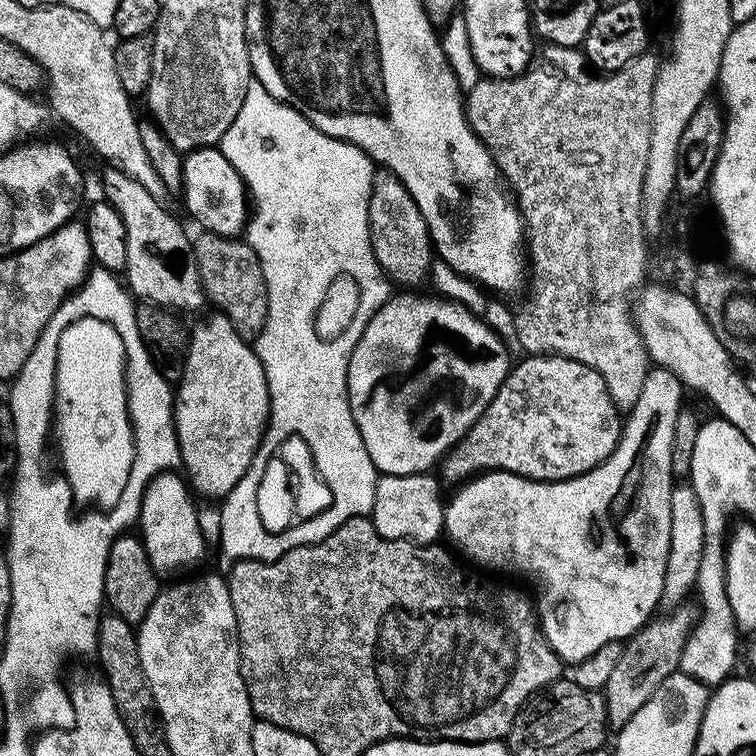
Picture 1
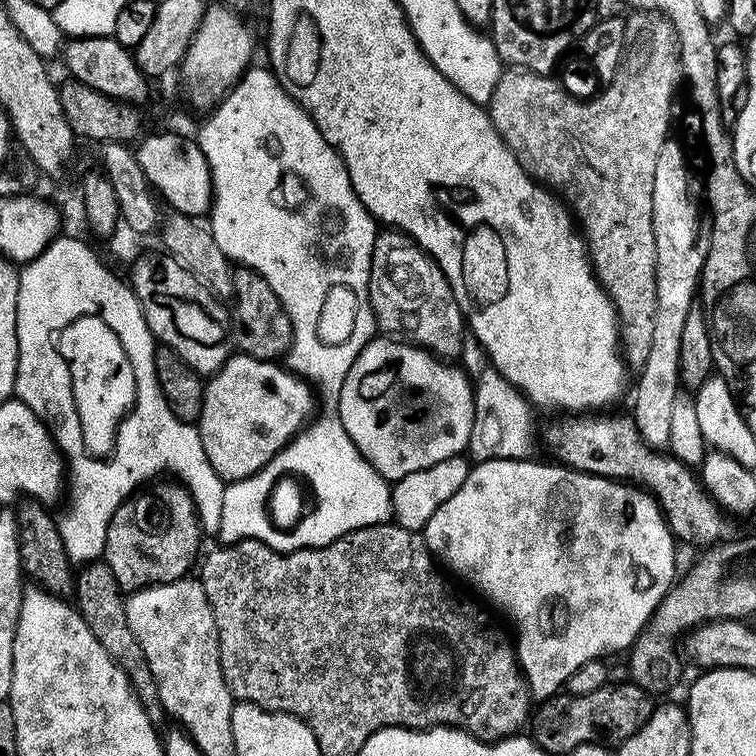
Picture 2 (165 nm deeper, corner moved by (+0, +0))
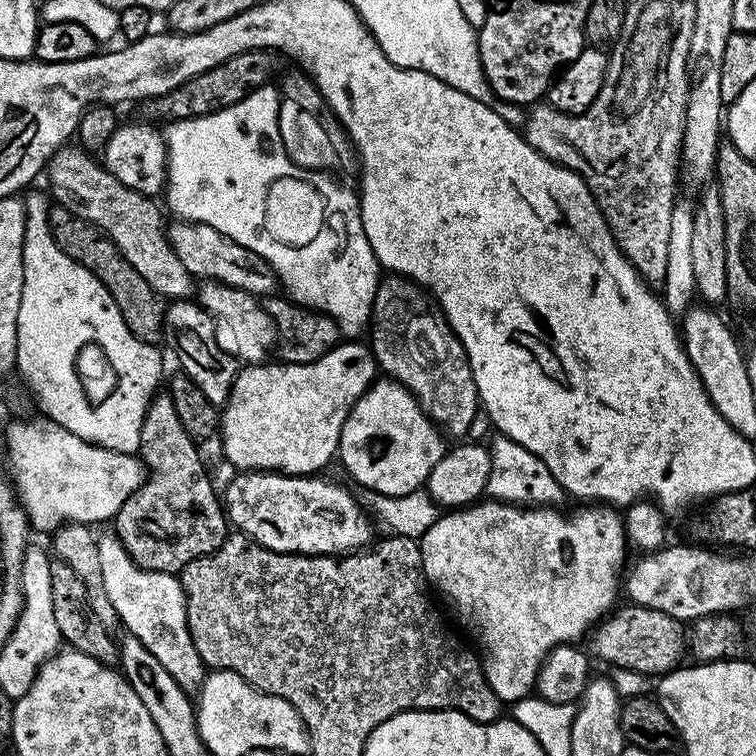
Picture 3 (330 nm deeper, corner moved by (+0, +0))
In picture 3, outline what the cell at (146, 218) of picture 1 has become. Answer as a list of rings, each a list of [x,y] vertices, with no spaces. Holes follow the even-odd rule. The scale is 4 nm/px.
[[[191,299],[173,300],[164,309],[164,332],[180,359],[179,367],[198,386],[198,390],[202,390],[202,394],[206,394],[206,398],[217,406],[227,404],[232,384],[236,381],[238,361],[218,346],[211,316]]]

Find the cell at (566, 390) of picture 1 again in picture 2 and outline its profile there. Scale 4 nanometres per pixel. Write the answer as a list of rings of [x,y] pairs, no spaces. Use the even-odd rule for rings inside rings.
[[[568,414],[556,420],[544,432],[544,440],[555,459],[575,472],[589,472],[607,480],[631,482],[643,486],[664,511],[668,529],[681,545],[693,544],[707,550],[733,535],[732,524],[719,504],[708,495],[701,477],[691,467],[671,454],[661,454],[640,439],[640,431],[631,415],[600,416],[604,414]]]

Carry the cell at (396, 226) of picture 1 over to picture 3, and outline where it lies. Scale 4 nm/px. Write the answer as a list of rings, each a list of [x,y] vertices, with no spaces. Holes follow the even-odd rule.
[[[388,274],[381,279],[376,297],[372,303],[372,319],[370,321],[370,347],[379,371],[389,380],[398,383],[416,399],[433,424],[439,426],[449,437],[464,438],[476,420],[476,412],[481,411],[480,395],[474,386],[474,374],[468,365],[466,350],[462,342],[453,334],[448,325],[448,318],[432,298],[431,292],[415,284],[404,276]]]

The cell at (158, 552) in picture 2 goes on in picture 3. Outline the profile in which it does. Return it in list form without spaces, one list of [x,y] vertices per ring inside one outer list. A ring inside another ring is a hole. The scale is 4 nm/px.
[[[166,394],[154,397],[149,402],[148,409],[145,412],[143,409],[142,419],[138,424],[138,455],[144,461],[148,473],[142,487],[130,494],[126,502],[122,502],[122,510],[118,510],[114,518],[114,534],[139,568],[178,574],[190,562],[217,552],[230,535],[228,517],[222,507],[218,488],[216,492],[204,469],[204,460],[196,448],[199,448],[197,441],[186,434],[186,429],[182,427],[182,421],[174,410],[172,399]]]

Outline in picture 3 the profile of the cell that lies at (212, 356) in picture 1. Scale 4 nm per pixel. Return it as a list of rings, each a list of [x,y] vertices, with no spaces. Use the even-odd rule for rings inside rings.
[[[341,342],[336,347],[331,348],[322,358],[318,358],[309,364],[285,364],[283,362],[265,362],[262,364],[249,364],[241,367],[236,373],[236,381],[232,384],[232,389],[228,395],[227,404],[223,405],[220,414],[220,430],[218,441],[224,447],[224,456],[240,472],[283,472],[286,476],[311,476],[323,473],[323,468],[337,455],[340,447],[340,435],[342,426],[350,414],[350,410],[362,398],[362,394],[367,388],[371,388],[378,376],[378,365],[371,347],[367,343]]]

